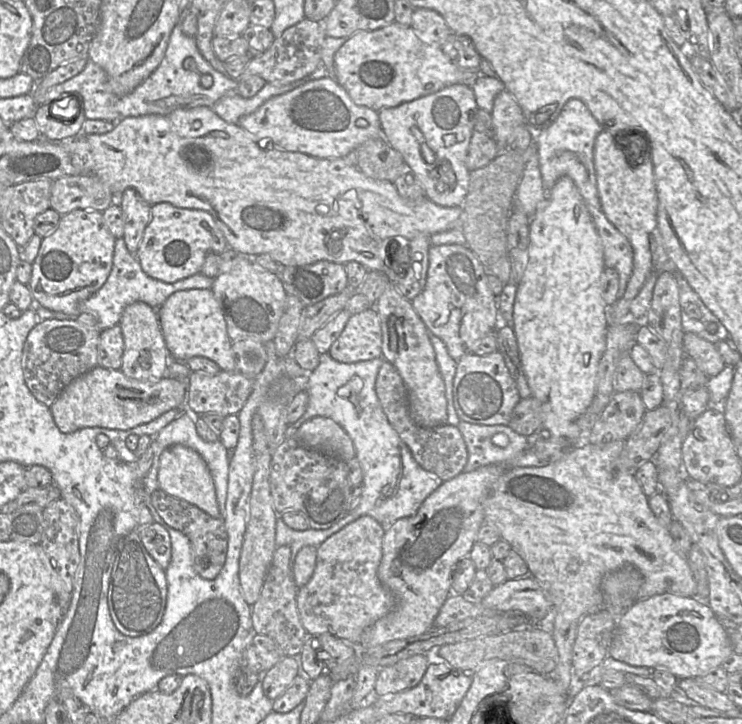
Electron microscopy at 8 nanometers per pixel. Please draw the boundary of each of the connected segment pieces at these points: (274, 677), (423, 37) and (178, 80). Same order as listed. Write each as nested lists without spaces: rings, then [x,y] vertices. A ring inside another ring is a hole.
[[[283,657],[263,675],[263,693],[270,700],[275,700],[290,687],[298,674],[300,674],[299,658]]]
[[[414,8],[411,27],[421,41],[442,47],[451,33],[444,18],[429,8]]]
[[[189,7],[184,14],[179,16],[171,33],[165,55],[157,69],[132,92],[122,96],[113,93],[106,72],[89,60],[78,75],[51,87],[44,96],[44,104],[54,102],[62,96],[77,97],[87,119],[103,119],[116,123],[131,116],[167,115],[179,108],[197,106],[212,108],[223,96],[237,93],[238,81],[214,69],[199,51],[195,37],[186,36],[183,33],[182,23],[190,11]],[[186,58],[195,60],[196,71],[184,68],[183,62]],[[204,75],[211,75],[213,78],[213,84],[208,88],[201,85],[201,78]]]

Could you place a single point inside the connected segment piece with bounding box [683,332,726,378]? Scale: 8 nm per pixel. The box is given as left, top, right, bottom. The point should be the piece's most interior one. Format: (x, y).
(707, 358)

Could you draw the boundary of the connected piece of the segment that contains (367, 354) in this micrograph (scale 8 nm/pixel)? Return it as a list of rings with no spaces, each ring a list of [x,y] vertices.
[[[375,307],[351,315],[328,353],[334,360],[342,363],[381,357],[382,329]]]

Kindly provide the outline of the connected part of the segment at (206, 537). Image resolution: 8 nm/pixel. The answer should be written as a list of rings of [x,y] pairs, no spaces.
[[[159,489],[151,493],[150,499],[159,516],[167,524],[188,537],[196,573],[206,580],[215,579],[224,566],[227,555],[227,532],[224,519],[215,519],[187,501]]]

